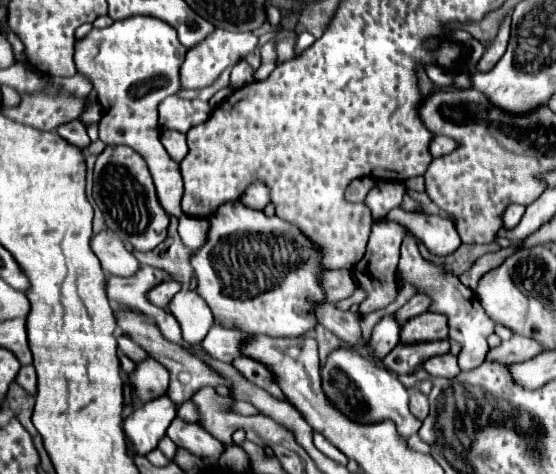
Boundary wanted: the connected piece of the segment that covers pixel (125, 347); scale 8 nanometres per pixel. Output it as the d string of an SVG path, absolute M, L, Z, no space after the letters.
M117 334L116 340L118 349L135 363L148 357L148 354L128 337L122 334Z

